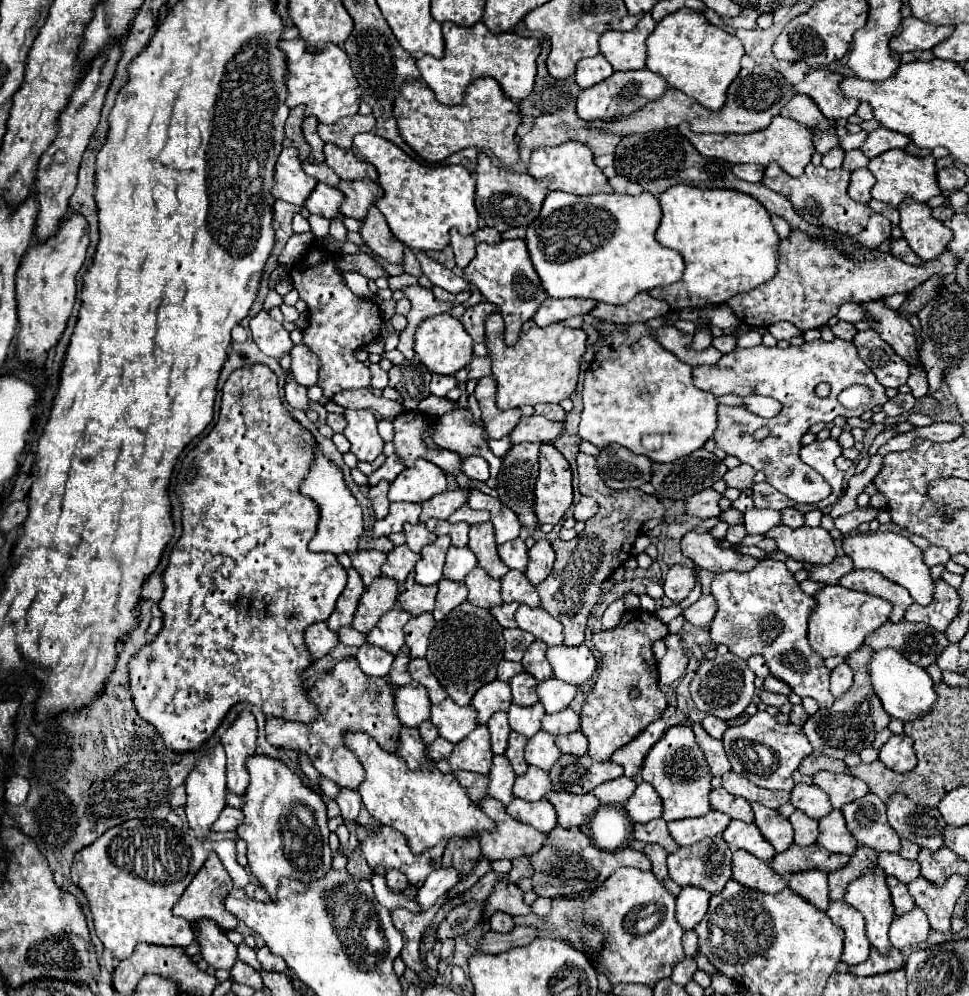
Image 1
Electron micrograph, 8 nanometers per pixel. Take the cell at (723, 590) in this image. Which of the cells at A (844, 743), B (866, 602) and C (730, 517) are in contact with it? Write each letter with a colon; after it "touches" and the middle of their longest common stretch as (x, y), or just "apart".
A: touches (829, 707)
B: touches (807, 631)
C: apart

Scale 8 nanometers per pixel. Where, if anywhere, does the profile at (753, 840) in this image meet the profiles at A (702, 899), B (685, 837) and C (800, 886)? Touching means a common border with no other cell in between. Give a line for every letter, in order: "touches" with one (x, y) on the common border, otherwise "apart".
A: apart
B: touches (726, 826)
C: apart

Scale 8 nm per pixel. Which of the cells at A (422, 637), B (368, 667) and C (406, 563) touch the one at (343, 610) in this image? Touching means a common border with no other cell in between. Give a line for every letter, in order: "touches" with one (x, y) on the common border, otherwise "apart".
A: apart
B: apart
C: apart

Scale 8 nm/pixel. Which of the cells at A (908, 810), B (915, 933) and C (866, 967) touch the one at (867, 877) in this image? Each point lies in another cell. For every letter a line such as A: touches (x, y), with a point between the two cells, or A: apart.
A: apart
B: touches (888, 932)
C: touches (881, 951)

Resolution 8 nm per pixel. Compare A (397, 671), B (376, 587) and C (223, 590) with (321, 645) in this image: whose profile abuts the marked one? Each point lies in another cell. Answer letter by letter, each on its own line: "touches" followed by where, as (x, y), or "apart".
A: apart
B: apart
C: touches (304, 640)

